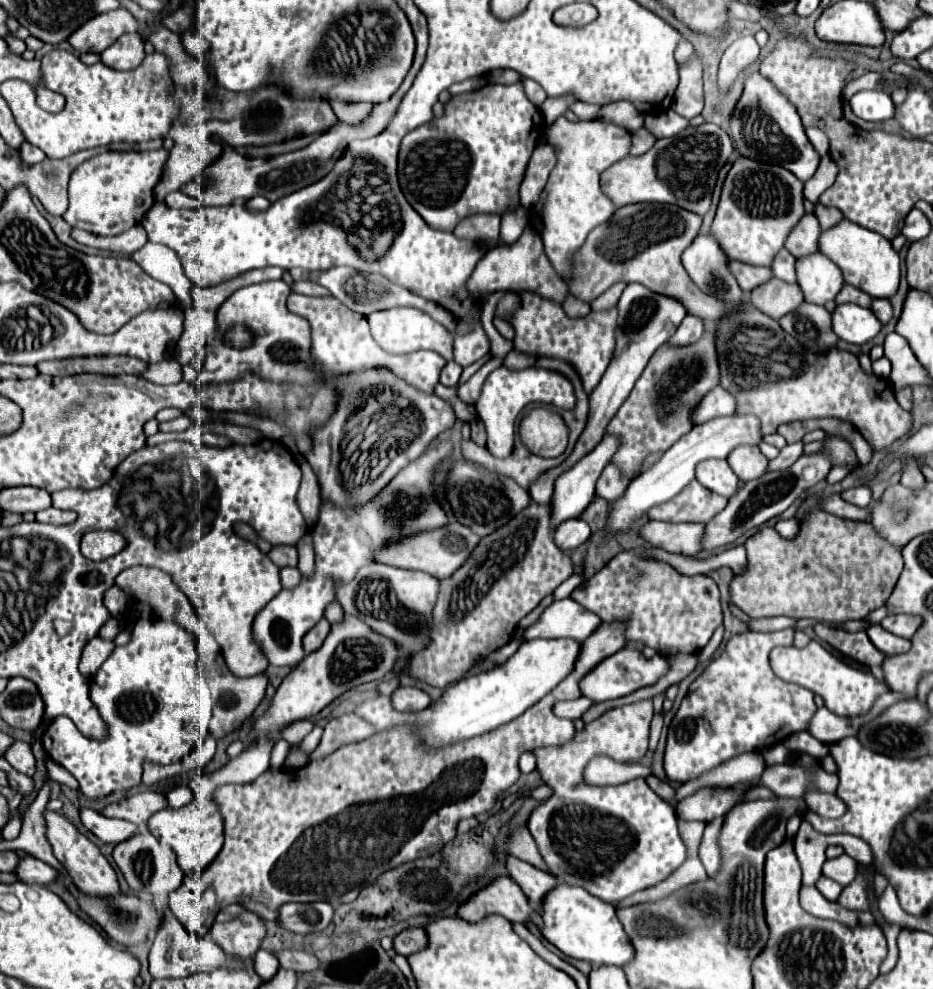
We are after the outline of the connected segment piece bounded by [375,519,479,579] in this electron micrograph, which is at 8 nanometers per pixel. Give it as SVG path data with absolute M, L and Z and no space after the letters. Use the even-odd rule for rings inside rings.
M451 519L447 525L443 525L443 529L417 533L415 537L407 537L407 541L399 541L399 545L387 545L387 549L379 549L379 553L375 553L375 563L425 571L437 579L443 579L443 577L451 577L459 569L459 565L465 563L465 559L471 555L477 543L479 537L471 529Z

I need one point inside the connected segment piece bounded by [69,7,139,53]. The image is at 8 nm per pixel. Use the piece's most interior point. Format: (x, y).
(95, 36)

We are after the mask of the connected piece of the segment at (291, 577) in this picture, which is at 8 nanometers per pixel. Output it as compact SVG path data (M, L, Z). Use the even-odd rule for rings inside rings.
M293 567L281 569L281 583L285 589L293 589L295 585L299 585L299 581L301 581L299 569L293 569Z

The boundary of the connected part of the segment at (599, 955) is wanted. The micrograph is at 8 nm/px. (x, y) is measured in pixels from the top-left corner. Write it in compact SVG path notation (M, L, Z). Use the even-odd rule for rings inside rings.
M559 881L555 889L547 893L547 901L541 905L541 919L543 919L543 925L539 927L541 935L549 943L553 943L559 951L563 951L567 957L583 959L593 965L623 967L635 955L633 945L615 915L615 907L589 895L583 887Z

